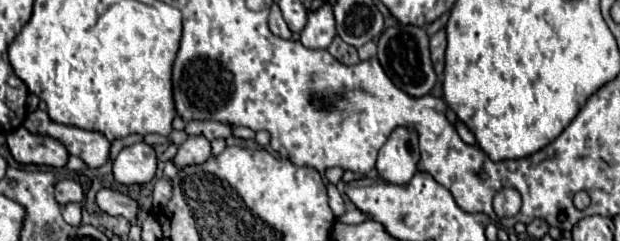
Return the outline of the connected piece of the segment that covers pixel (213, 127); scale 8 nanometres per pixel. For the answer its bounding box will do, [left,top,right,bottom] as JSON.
[185,121,232,141]

